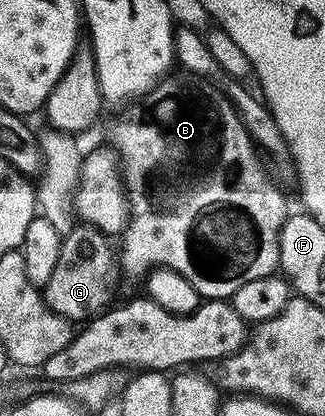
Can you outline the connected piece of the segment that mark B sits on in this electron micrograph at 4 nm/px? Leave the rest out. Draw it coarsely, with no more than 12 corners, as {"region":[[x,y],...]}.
{"region":[[166,77],[111,145],[124,273],[278,273],[291,213],[229,98]]}

